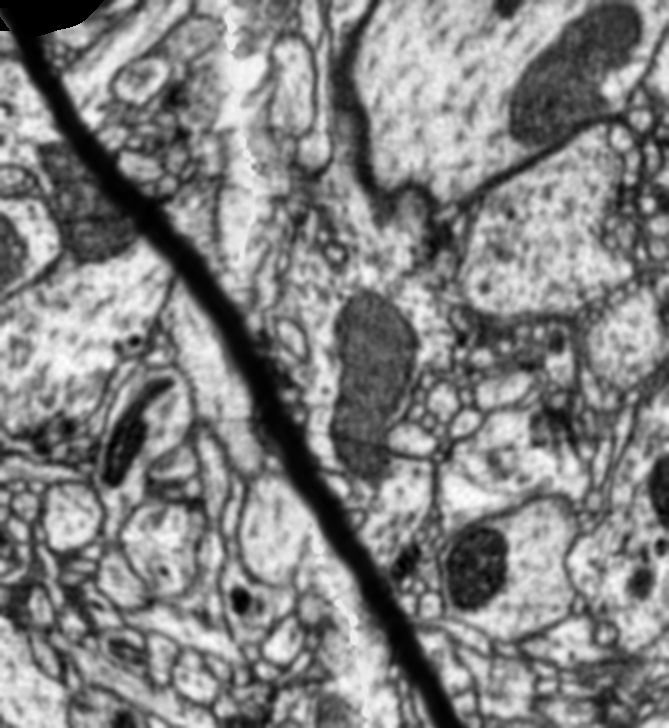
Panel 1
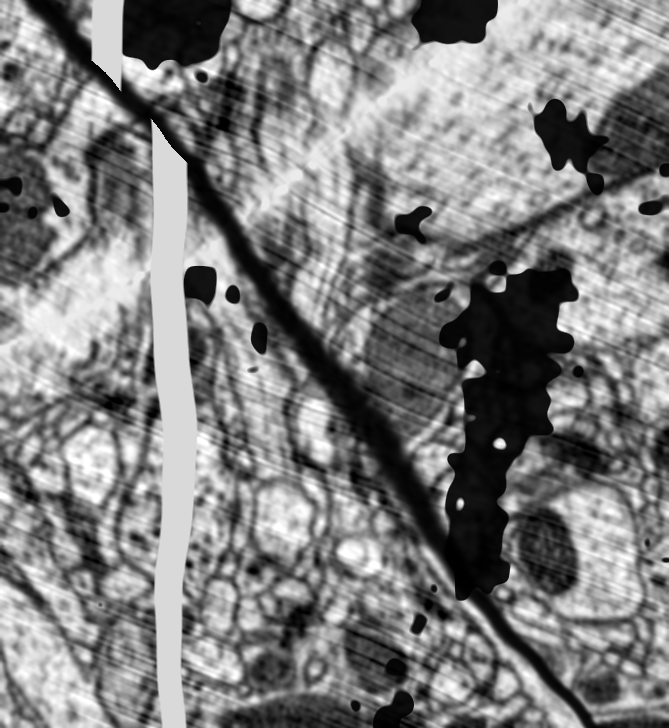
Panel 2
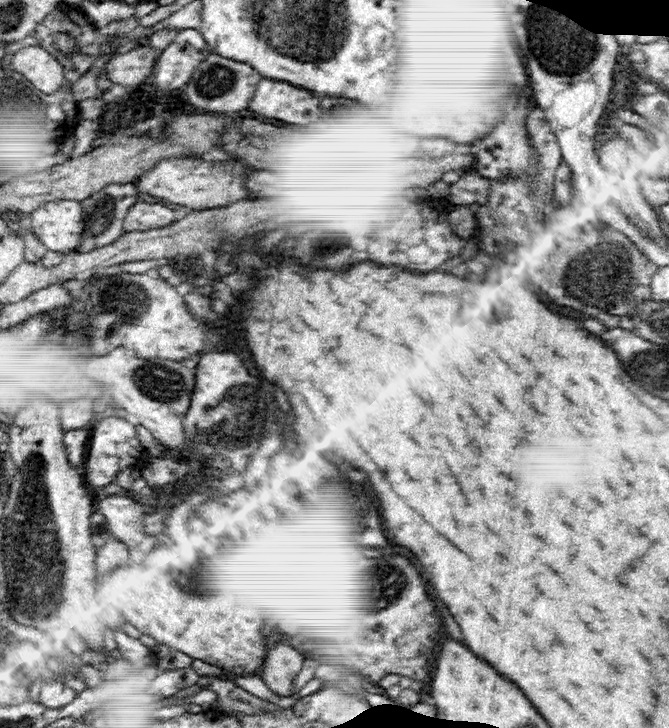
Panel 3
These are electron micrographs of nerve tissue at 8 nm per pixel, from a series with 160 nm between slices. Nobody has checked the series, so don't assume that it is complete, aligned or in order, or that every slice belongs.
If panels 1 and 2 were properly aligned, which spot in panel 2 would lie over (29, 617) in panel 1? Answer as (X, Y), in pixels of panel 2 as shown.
(55, 594)

